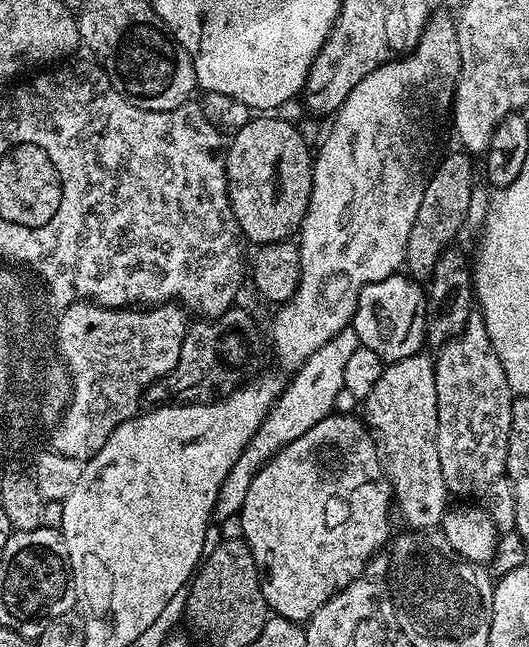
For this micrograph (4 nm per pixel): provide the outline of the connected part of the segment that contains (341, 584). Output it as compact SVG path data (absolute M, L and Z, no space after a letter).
M333 414L322 418L318 426L310 426L302 438L294 438L286 447L281 448L267 464L262 466L262 470L256 472L254 482L250 482L250 491L246 493L246 502L242 506L239 518L241 520L243 539L250 546L250 550L256 559L256 565L260 567L262 579L262 594L266 598L269 609L275 615L295 620L297 622L307 622L312 615L319 610L328 599L334 598L344 587L349 586L355 580L361 579L365 575L364 567L368 564L368 559L387 545L390 540L388 536L388 515L394 512L394 485L386 471L385 461L378 447L378 441L371 431L366 427L363 419L352 414Z

